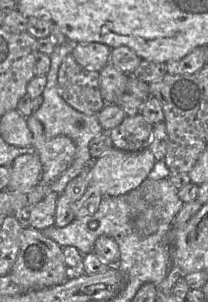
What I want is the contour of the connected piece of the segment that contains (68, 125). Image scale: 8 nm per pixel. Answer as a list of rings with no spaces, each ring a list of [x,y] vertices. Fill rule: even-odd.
[[[66,40],[63,44],[55,46],[53,53],[50,55],[51,60],[50,70],[47,74],[47,84],[42,93],[42,97],[44,100],[43,104],[38,111],[33,112],[33,114],[31,115],[41,121],[41,123],[44,126],[45,136],[47,138],[54,138],[59,135],[65,135],[71,138],[76,145],[76,153],[72,161],[72,164],[49,187],[50,191],[54,191],[58,194],[63,193],[68,183],[72,179],[77,177],[88,164],[90,163],[92,164],[94,160],[92,160],[92,157],[89,152],[89,143],[93,138],[104,132],[103,128],[99,123],[98,114],[86,115],[75,110],[67,102],[64,101],[64,99],[60,96],[58,92],[57,83],[58,83],[59,67],[64,58],[68,54],[72,53],[77,43],[78,42],[75,42],[73,40]]]

